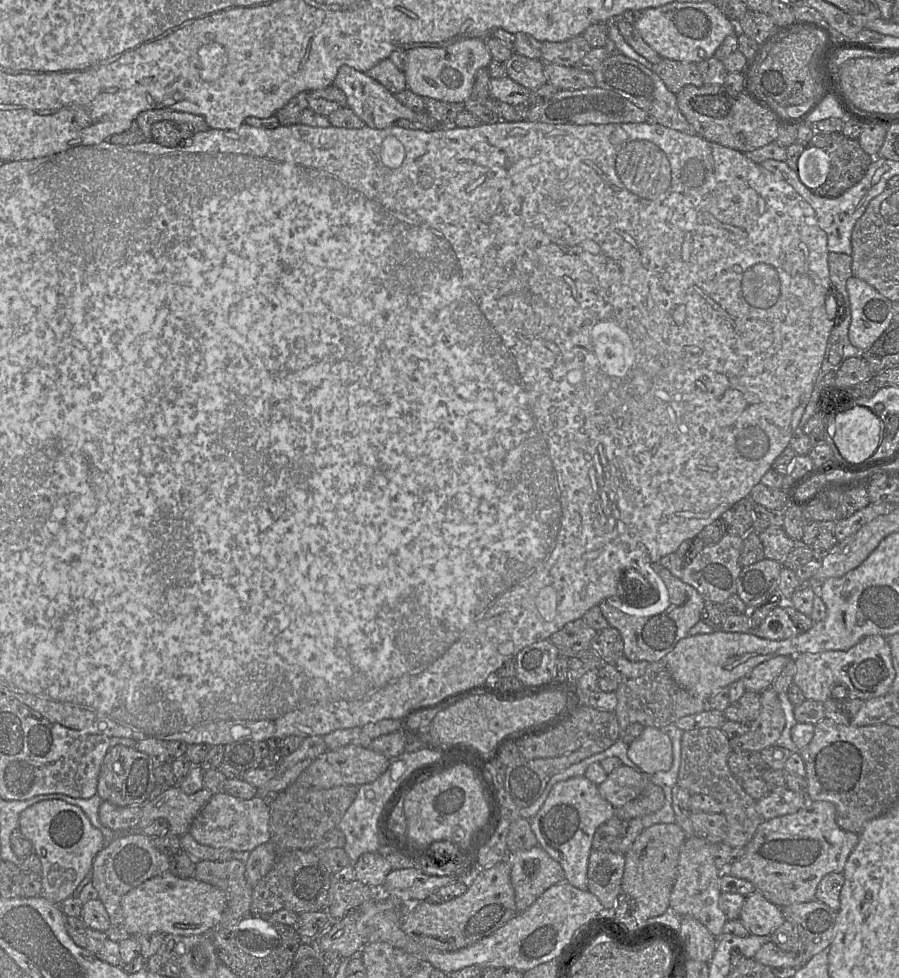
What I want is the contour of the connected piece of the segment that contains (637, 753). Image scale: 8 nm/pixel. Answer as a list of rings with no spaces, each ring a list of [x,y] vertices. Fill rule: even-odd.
[[[645,727],[643,732],[628,744],[627,755],[646,775],[668,771],[673,764],[672,741],[661,729]]]

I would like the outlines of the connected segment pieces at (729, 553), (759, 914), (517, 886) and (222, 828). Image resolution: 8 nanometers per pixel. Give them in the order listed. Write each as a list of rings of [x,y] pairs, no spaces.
[[[726,534],[718,543],[706,545],[690,564],[685,566],[681,580],[697,590],[706,601],[723,604],[737,593],[737,580],[743,569],[739,561],[743,538]]]
[[[758,890],[745,897],[739,919],[749,934],[758,936],[770,936],[785,921],[782,908],[767,900]]]
[[[539,845],[529,850],[508,852],[510,880],[515,891],[517,912],[523,912],[552,885],[564,881],[565,872]]]
[[[216,793],[194,818],[189,833],[203,845],[251,852],[257,846],[270,841],[269,818],[268,799],[255,796],[244,800],[228,793]]]

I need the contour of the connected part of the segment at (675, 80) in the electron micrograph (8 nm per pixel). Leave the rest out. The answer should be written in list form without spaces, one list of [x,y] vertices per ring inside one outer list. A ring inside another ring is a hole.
[[[662,58],[658,64],[651,65],[651,70],[663,80],[668,90],[674,94],[677,94],[687,85],[696,87],[702,87],[704,85],[696,63]]]

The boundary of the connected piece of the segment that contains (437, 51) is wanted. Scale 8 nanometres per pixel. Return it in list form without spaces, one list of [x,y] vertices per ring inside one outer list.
[[[461,38],[441,47],[416,47],[407,50],[408,63],[404,74],[407,80],[407,89],[424,99],[435,99],[444,102],[465,103],[471,96],[474,85],[474,76],[478,69],[487,68],[493,57],[481,38]]]

